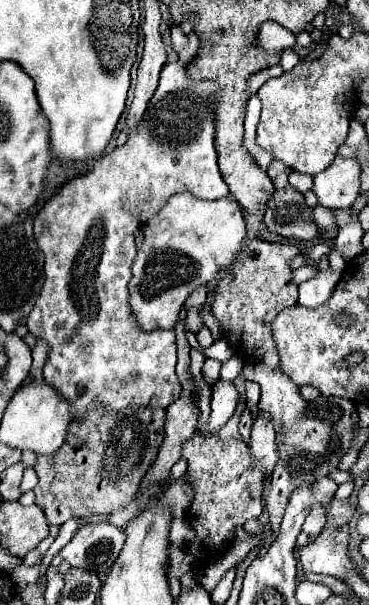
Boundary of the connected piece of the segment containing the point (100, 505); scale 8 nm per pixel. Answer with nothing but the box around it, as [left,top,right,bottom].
[34,407,166,525]

